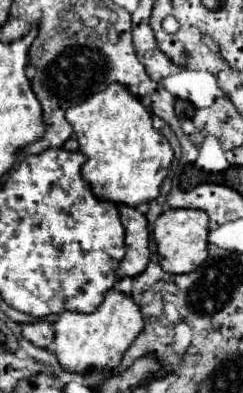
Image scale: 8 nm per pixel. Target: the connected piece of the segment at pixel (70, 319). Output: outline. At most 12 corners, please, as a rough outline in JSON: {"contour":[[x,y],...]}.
{"contour":[[116,289],[94,313],[60,313],[62,369],[112,371],[144,321]]}

